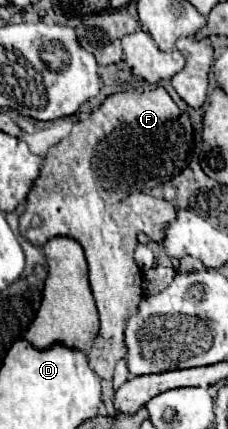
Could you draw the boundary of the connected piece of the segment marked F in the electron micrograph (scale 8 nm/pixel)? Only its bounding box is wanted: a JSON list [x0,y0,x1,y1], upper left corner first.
[20,85,190,381]

